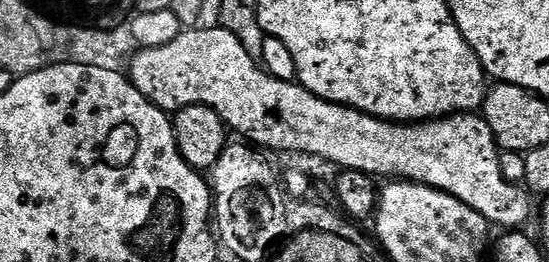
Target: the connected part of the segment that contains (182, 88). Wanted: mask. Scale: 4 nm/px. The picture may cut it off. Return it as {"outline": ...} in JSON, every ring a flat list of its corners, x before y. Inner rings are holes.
{"outline":[[199,27,196,29,187,29,180,34,176,39,172,39,172,43,164,43,164,47,152,47,151,49,138,49,134,56,128,62,128,76,132,84,136,87,136,91,140,91,140,95,144,95,158,109,162,109,168,115,173,115,180,112,184,107,192,107,193,105,203,105,212,111,216,111,220,115,220,119,231,130,234,129,239,133,239,138,245,139,251,146,261,147,263,150,279,149,279,154,285,155,288,152,307,153,310,156,319,156,320,158,331,163,332,166,339,170,351,169,352,171,360,171,369,175,371,178,379,179,378,177,386,177,385,179,401,179,404,181,413,181,416,185,427,185,433,189,444,191,448,195,452,195,456,199,460,199,460,203,464,203,468,207,472,207,472,211,476,211,480,215,484,215,484,219,490,222,491,226,501,228,506,231,514,231,522,225,530,217,530,198,531,194,527,192,522,185,513,185,511,181,504,179,504,175,500,171,500,150,498,141,494,138,492,127,488,127,486,118,473,113,452,113,449,117,435,119,433,121,424,121,421,123,395,123,392,121,383,121,380,117,371,117,370,114,362,112,361,109,352,109,349,105,337,105,331,101,326,101,323,97,317,97,312,91,305,89,303,85,299,85,294,81,281,81,276,79,270,73,262,68,261,64,252,55,248,55,248,51,244,51,244,45,240,43,240,39,236,39,236,35,232,35,232,31,221,27,215,29,206,29,207,27]]}

